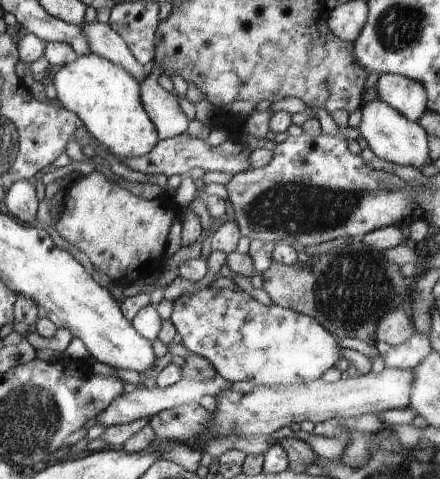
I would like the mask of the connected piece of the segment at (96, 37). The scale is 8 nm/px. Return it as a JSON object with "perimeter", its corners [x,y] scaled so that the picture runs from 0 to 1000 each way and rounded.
{"perimeter":[[[193,44],[184,50],[184,67],[191,67],[193,75],[202,79],[198,84],[202,104],[211,104],[211,111],[239,119],[243,125],[255,125],[257,134],[275,136],[275,142],[286,142],[311,171],[343,159],[348,129],[341,127],[332,134],[311,129],[280,79],[248,50],[225,44],[207,48]]]}

